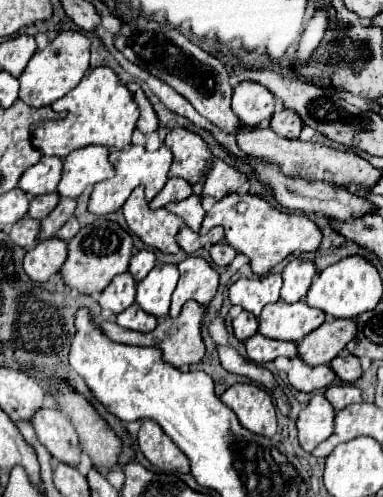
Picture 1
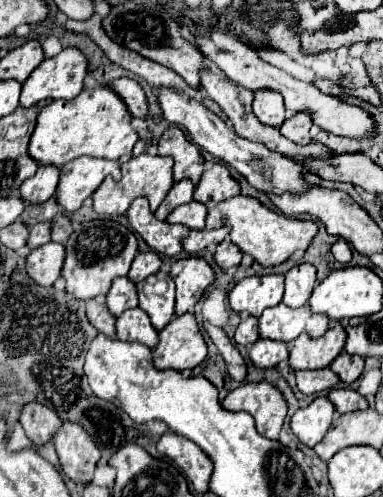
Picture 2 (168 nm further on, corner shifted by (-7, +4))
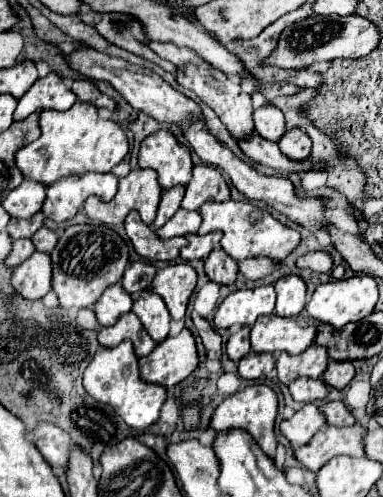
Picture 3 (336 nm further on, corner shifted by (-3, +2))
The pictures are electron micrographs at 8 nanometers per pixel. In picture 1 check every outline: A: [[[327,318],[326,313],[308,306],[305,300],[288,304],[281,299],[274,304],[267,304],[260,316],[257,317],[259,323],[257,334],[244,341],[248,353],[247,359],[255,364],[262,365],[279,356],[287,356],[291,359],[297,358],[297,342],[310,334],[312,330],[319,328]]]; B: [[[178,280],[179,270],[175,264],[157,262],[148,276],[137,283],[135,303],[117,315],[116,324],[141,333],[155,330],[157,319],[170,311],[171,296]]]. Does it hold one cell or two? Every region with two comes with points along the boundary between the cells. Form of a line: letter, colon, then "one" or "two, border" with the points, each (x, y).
A: two, border (257, 333), (272, 339), (288, 340), (296, 343)
B: two, border (135, 303), (146, 312), (156, 319)

